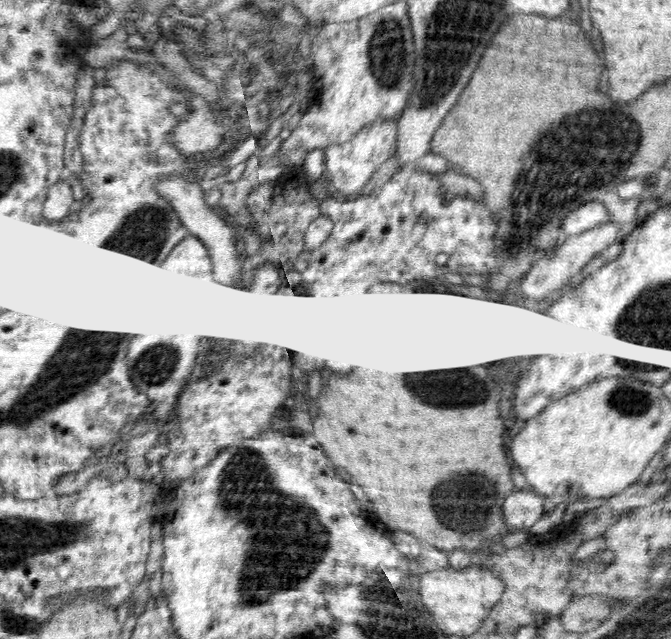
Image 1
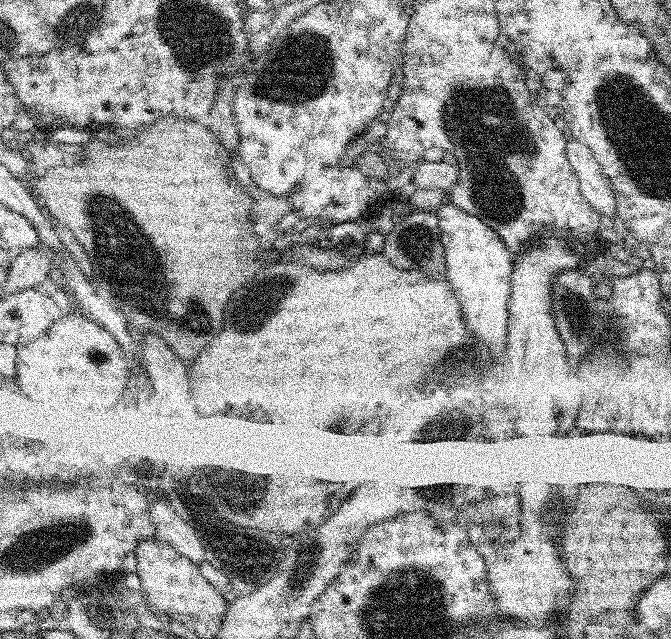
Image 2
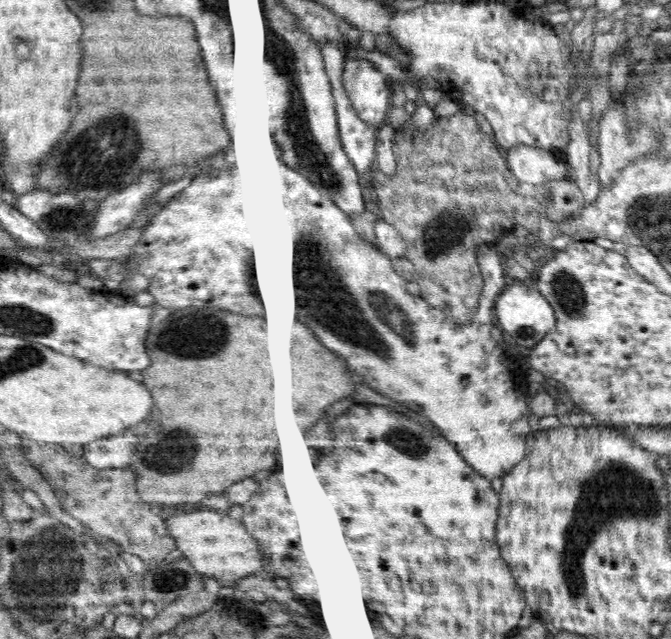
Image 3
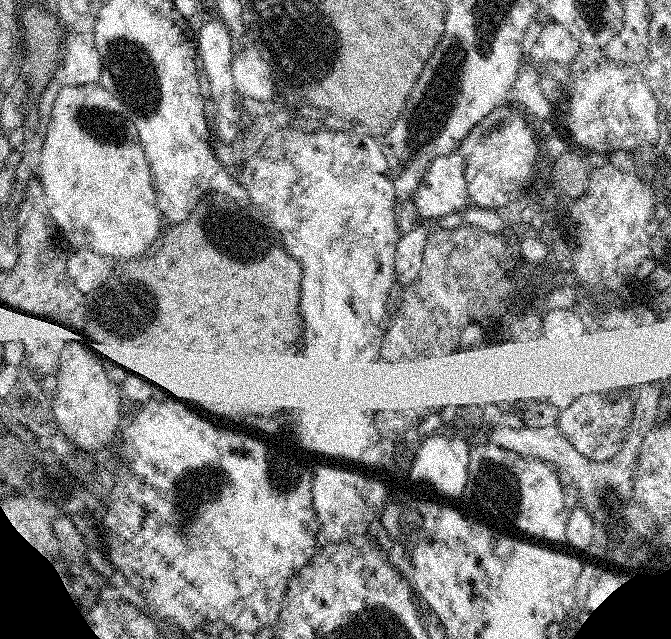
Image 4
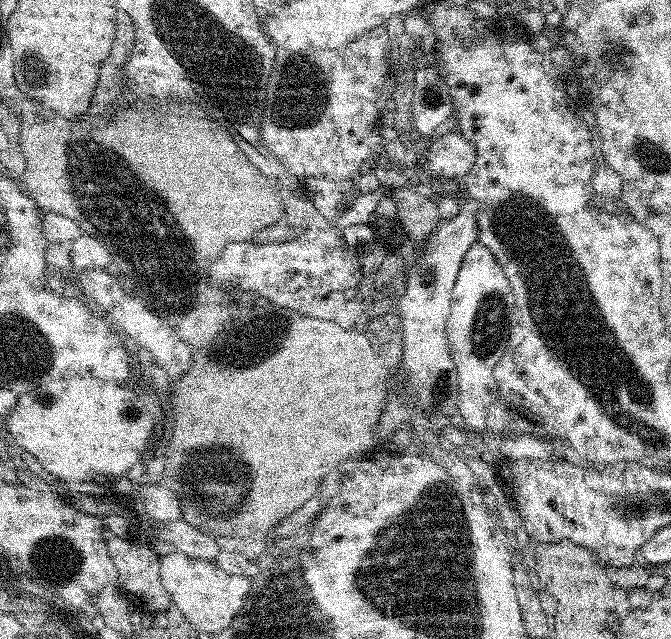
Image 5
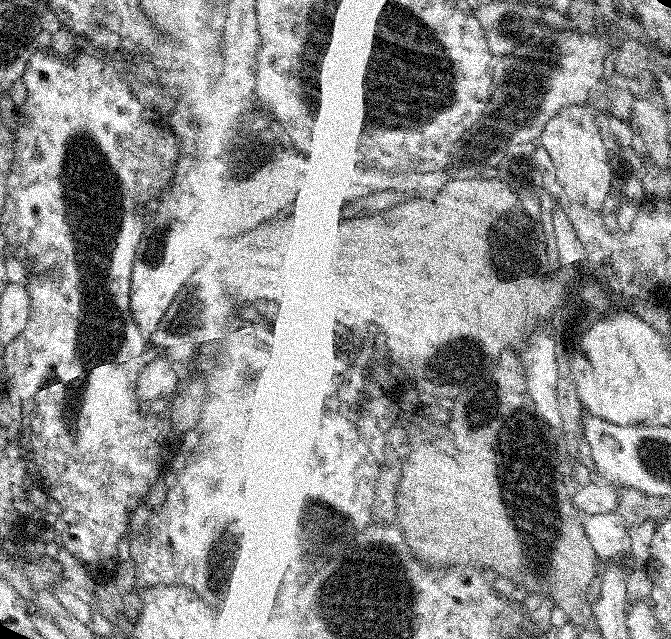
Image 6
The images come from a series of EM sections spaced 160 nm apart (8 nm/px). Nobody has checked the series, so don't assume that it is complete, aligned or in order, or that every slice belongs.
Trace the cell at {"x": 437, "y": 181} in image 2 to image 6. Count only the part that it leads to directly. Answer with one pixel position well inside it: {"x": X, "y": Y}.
{"x": 155, "y": 379}

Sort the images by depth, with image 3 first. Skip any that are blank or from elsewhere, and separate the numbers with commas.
3, 4, 1, 5, 6, 2

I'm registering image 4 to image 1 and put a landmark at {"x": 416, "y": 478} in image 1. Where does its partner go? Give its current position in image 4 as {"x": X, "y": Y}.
{"x": 185, "y": 331}

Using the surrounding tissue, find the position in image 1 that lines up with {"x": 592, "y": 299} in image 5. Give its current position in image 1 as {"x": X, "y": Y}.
{"x": 37, "y": 366}

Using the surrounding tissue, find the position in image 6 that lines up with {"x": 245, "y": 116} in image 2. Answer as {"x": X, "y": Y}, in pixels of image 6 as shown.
{"x": 367, "y": 515}

